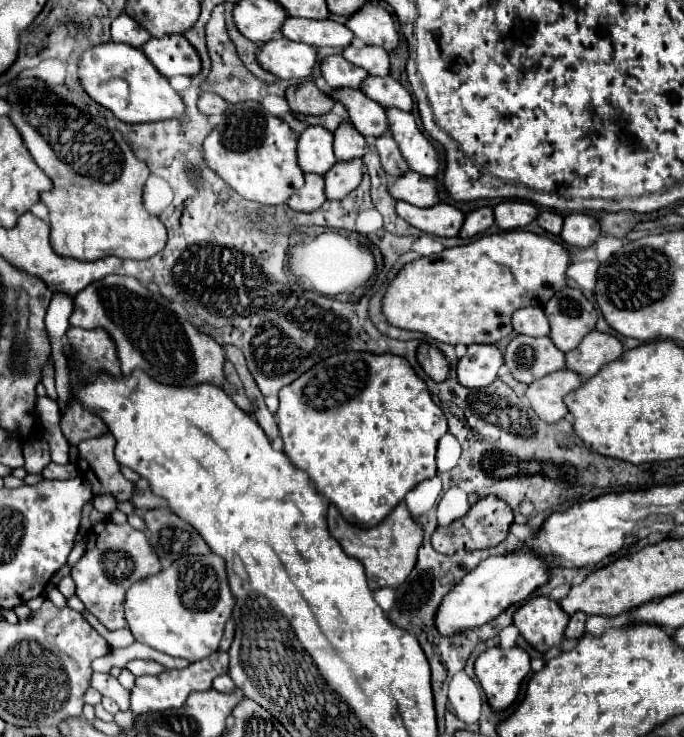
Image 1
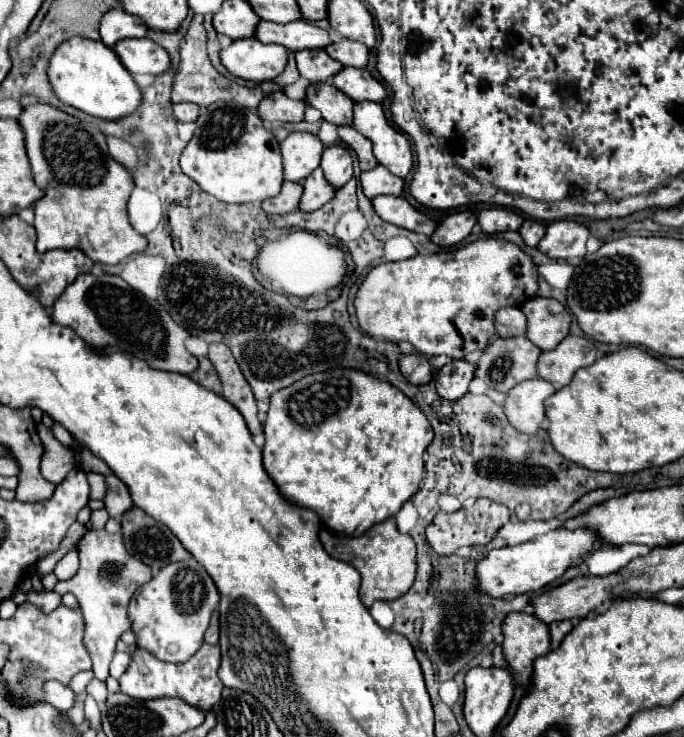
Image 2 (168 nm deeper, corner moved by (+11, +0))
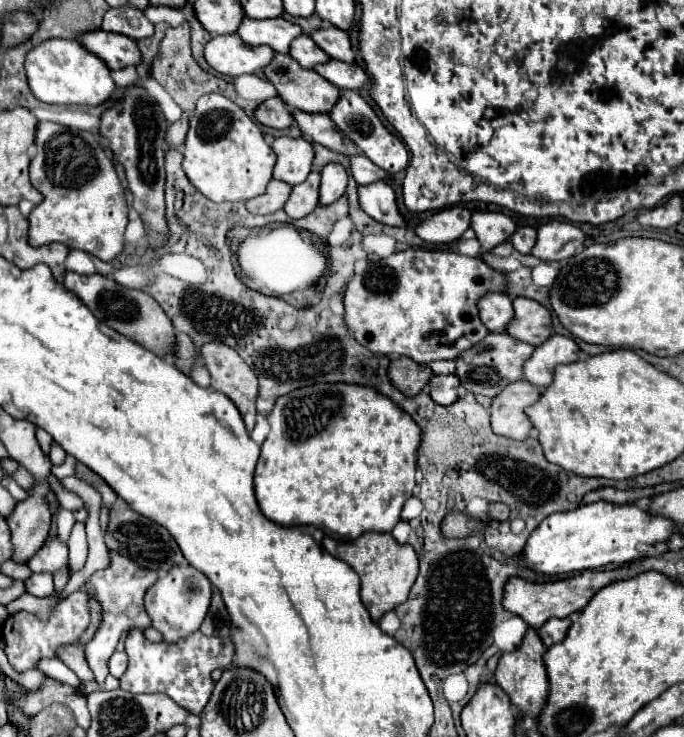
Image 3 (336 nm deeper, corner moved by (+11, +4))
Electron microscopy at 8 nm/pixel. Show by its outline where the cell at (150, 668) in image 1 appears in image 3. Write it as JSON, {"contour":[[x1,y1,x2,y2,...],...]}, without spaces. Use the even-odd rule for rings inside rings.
{"contour":[[116,651,110,657,110,675,114,677,122,677,126,671,126,653,124,651]]}

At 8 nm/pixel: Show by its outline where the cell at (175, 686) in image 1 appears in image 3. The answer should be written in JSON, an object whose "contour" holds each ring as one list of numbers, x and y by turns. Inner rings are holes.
{"contour":[[134,627,134,629,128,631,128,637,126,637,126,653,128,653,128,669,126,669,126,673,120,677,120,681,116,677,108,675,106,681,104,681,104,689,118,689,118,687,122,687,124,691,130,691,134,695,138,695,138,693,164,693,164,695,172,697,184,709,198,713,198,711,204,709,204,705,208,703,208,699,212,695,212,689,214,689,210,673,214,669,224,669,224,667,228,667,232,663,232,659,234,659,234,645,232,645,230,639,206,637,200,631,180,639,178,643,152,643,152,641,148,641,144,637,144,629]]}

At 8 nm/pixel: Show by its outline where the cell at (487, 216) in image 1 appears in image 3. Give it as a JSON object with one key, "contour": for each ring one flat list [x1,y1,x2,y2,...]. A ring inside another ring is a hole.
{"contour":[[462,205,446,207,416,227,416,235,426,243,458,241,470,227,470,211]]}

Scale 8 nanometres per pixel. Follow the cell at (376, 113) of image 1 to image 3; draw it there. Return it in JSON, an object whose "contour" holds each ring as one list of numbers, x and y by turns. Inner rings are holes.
{"contour":[[276,53,272,63,266,65,262,69,262,73,276,87,278,97,286,103,286,107,290,105,292,109,300,109,300,111,306,111,306,113,328,113,336,105,336,99,340,95,338,87,328,83,324,77,316,75,316,71,300,67,290,55]]}

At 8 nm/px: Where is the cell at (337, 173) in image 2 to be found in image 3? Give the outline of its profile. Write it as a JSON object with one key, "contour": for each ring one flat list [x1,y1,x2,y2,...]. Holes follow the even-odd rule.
{"contour":[[330,163,322,171,322,183,320,183,320,205,330,205,336,199,340,199,346,191,348,175,342,165]]}

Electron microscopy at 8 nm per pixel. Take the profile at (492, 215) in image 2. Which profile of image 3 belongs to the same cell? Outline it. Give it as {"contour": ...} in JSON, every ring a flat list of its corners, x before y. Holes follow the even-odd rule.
{"contour":[[476,211,472,213,472,225,470,225,480,241,478,255,484,255,492,251,496,245,510,239,510,235,516,231,514,221,504,213,490,213,490,211]]}

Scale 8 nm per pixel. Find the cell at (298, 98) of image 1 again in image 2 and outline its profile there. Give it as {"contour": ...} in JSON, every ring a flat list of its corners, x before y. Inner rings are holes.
{"contour":[[274,91,270,95,266,95,260,105,258,105,258,115,266,121,284,121,284,123,292,123,292,121,302,121,304,119,304,111,306,111,306,101,296,101,290,99,284,91]]}

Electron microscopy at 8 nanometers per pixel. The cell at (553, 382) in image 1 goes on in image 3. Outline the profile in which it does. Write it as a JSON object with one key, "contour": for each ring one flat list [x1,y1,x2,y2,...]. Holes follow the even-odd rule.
{"contour":[[526,379,514,381,500,395,492,399,490,407,490,425,496,435,522,441,530,435,532,425,524,415,524,409,536,403,540,389,534,389]]}

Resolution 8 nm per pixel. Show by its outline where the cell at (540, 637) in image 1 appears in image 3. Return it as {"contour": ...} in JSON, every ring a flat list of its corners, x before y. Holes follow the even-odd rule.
{"contour":[[528,629,528,635,524,637,524,643,516,651,504,653,498,661,496,683,506,691,512,705,518,709,520,717,528,715,530,719,538,719,538,715,542,713,542,709,546,705,548,677,546,677,546,667,544,667,544,661,542,661,544,653,546,653,546,647,540,641,536,629]]}

